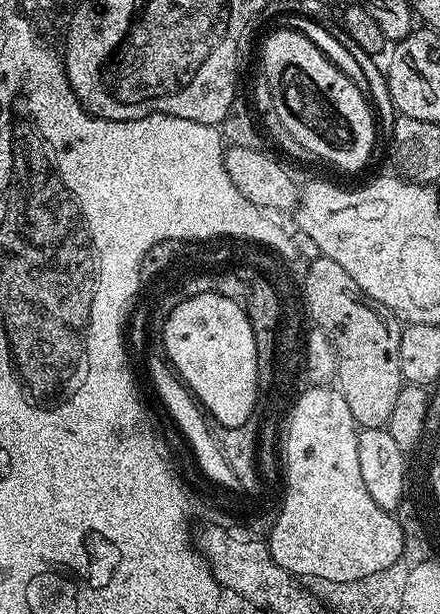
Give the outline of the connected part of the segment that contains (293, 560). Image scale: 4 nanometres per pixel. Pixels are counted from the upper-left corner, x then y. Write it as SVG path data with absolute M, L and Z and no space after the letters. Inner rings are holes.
M310 391L298 405L298 410L294 414L294 423L291 423L290 443L284 449L286 463L284 459L284 485L286 481L286 495L281 496L278 513L272 520L272 526L268 531L268 546L276 565L285 563L286 571L289 567L294 567L294 575L298 572L309 572L314 575L323 575L327 579L356 579L362 575L369 575L371 571L376 571L380 567L385 567L398 555L401 546L401 535L398 527L390 522L390 519L382 513L380 505L372 504L370 496L363 491L364 477L360 477L360 453L358 452L359 426L352 417L352 409L348 409L348 401L344 401L342 392L335 391Z

